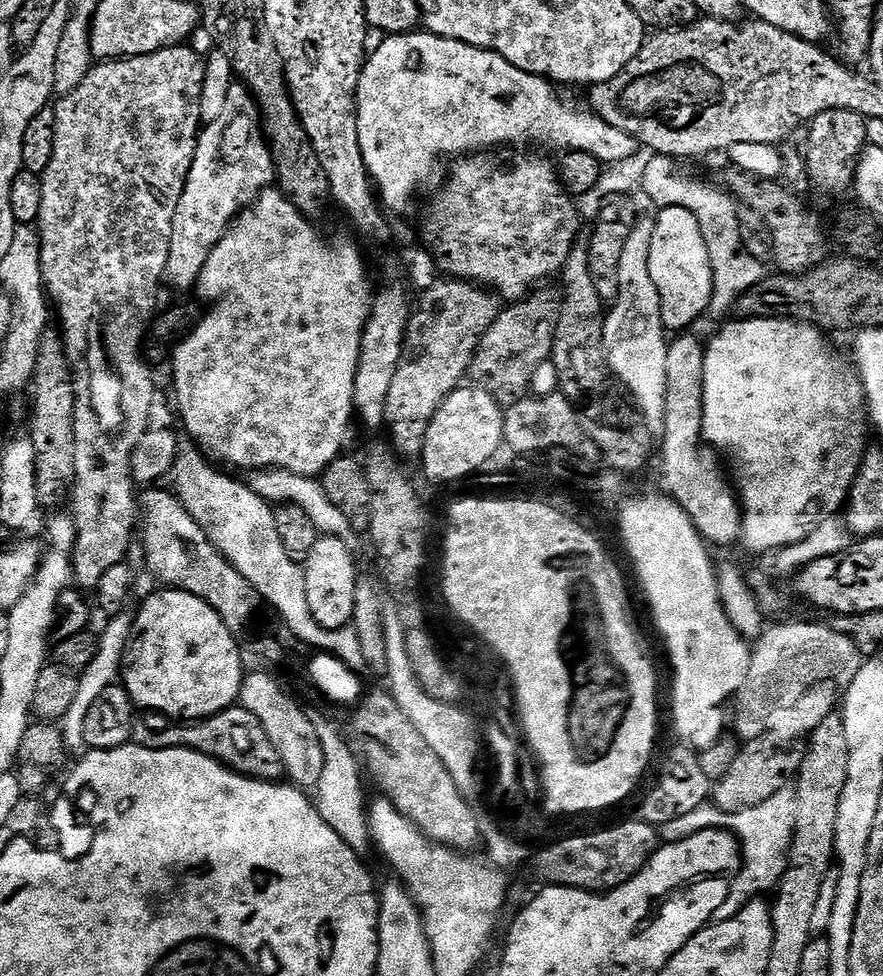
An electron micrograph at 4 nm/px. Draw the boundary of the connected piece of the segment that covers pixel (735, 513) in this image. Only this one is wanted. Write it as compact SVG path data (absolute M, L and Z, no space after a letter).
M680 334L668 345L668 409L665 411L665 422L662 429L664 436L664 468L668 471L668 480L672 483L671 495L679 500L688 512L688 517L709 545L732 544L742 536L742 505L734 495L733 485L729 477L716 476L716 460L713 449L702 445L704 435L704 353L703 343L699 344L692 334Z

